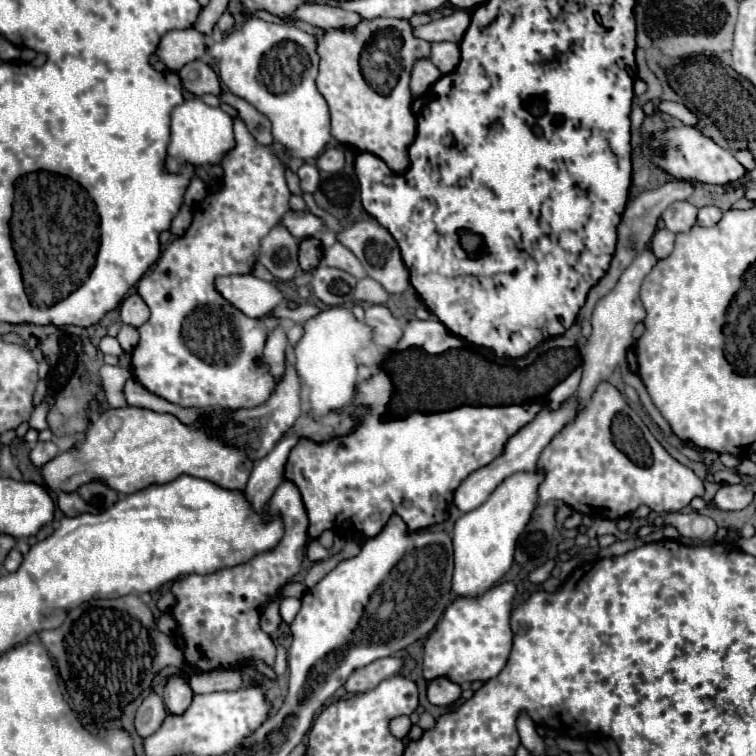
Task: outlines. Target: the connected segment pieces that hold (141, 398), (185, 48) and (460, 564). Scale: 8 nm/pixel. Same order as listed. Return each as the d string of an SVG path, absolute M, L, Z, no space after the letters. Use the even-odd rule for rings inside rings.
M292 324L288 330L286 330L286 338L288 338L288 348L286 348L286 370L284 370L284 376L278 380L278 386L274 388L270 400L262 406L256 406L256 408L242 408L242 410L222 410L222 408L208 408L208 410L202 410L202 408L184 408L184 406L178 406L178 404L172 404L152 392L148 392L146 388L142 388L142 384L138 384L134 378L130 378L124 386L124 396L128 400L130 406L136 406L136 408L146 408L146 410L154 410L154 412L160 412L160 414L172 414L176 416L182 424L186 426L194 426L196 422L202 422L204 428L208 432L214 432L226 446L234 446L234 448L240 448L246 452L248 460L256 462L256 460L262 460L268 452L272 452L274 448L274 442L296 422L296 418L302 414L302 380L296 372L296 366L294 366L294 348L298 344L298 340L304 336L304 326L302 324Z
M194 28L172 30L162 36L156 56L168 66L168 70L180 70L188 62L202 58L206 52L204 36Z
M542 470L532 472L516 472L502 480L502 484L488 496L484 504L462 514L452 532L454 546L454 580L452 590L458 596L478 596L492 588L512 566L514 548L522 528L528 524L536 502L538 488L544 480Z

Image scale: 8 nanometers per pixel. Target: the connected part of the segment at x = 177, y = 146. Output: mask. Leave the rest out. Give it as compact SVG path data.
M200 98L186 100L184 104L174 108L172 136L170 136L170 144L168 144L164 170L170 174L182 172L184 166L192 166L196 170L194 176L190 178L188 188L186 188L186 204L196 204L206 196L206 184L198 176L198 168L222 164L222 160L228 156L230 150L234 150L234 146L236 146L234 122L232 122L232 116L228 116L224 110L212 108L212 106L204 104Z

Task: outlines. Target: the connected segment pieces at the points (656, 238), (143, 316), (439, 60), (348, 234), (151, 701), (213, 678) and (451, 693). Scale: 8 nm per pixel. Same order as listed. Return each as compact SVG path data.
M668 228L656 230L656 234L652 236L652 242L650 242L650 248L656 254L656 258L666 258L674 248L674 232L670 232Z
M130 294L122 306L120 306L120 320L122 324L128 324L128 326L142 326L150 316L150 310L146 306L146 302L138 296L138 294Z
M438 42L432 44L430 62L442 72L452 72L454 64L458 64L458 46L454 42Z
M356 220L352 226L342 228L336 234L336 238L342 244L346 244L346 248L350 248L350 252L362 262L368 276L374 278L376 282L380 282L390 294L398 294L410 286L408 284L408 272L406 272L406 266L402 264L396 240L376 220Z
M148 694L142 702L142 706L136 712L136 732L142 738L148 738L154 734L160 724L166 720L166 708L162 704L162 698L158 694Z
M238 670L226 672L208 672L208 674L192 674L188 684L194 694L208 694L216 690L238 690L242 686L242 678Z
M444 676L428 682L428 700L436 706L448 706L460 698L460 686Z

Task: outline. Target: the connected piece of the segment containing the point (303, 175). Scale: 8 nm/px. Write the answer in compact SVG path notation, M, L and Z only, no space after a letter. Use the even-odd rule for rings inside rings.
M302 164L300 168L298 168L298 178L300 178L300 188L302 188L302 192L314 192L316 188L318 188L318 168L316 166L312 166L312 164Z

